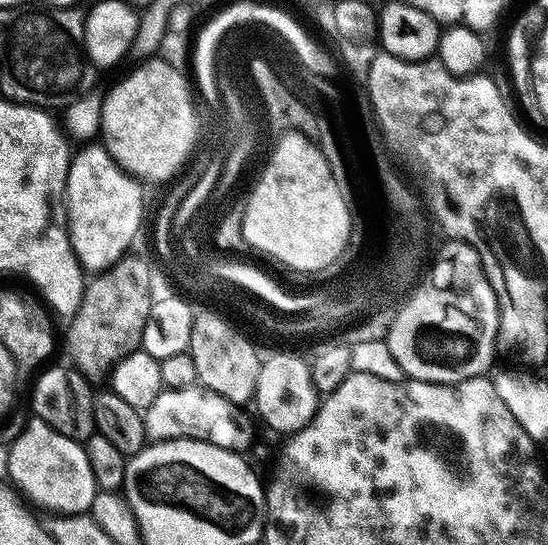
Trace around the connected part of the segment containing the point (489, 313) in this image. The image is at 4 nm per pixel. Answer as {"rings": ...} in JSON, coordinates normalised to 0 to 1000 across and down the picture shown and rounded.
{"rings":[[[819,440],[814,442],[814,446],[814,451],[799,462],[797,475],[790,481],[790,490],[785,492],[783,499],[779,495],[779,501],[774,505],[772,512],[777,525],[765,525],[765,528],[755,534],[761,547],[754,549],[754,554],[748,554],[748,561],[739,565],[739,574],[732,576],[730,583],[724,587],[724,596],[717,602],[715,620],[706,624],[714,653],[726,664],[728,675],[734,677],[735,686],[748,695],[765,701],[810,701],[814,705],[832,705],[845,697],[852,697],[854,694],[874,694],[891,688],[894,684],[892,670],[898,668],[900,655],[909,655],[911,650],[907,640],[907,604],[911,602],[911,580],[914,574],[907,563],[903,536],[889,514],[881,484],[874,477],[874,462],[865,451],[852,448],[850,444]]]}

